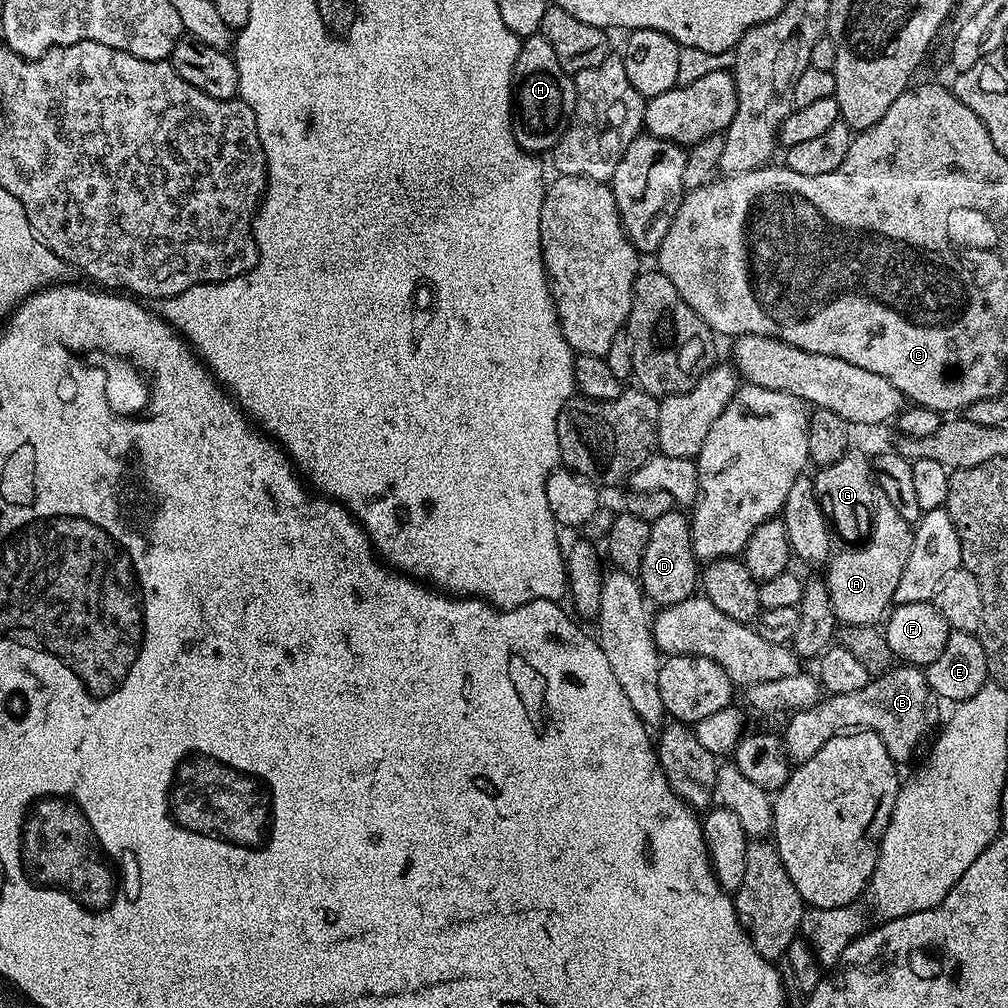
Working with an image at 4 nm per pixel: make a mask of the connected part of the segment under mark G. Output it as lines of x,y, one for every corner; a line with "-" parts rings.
856,446
849,447
838,462
820,468
815,473
816,497
828,517
835,535
844,542
863,542
872,534
872,509
876,506
878,489
874,483
869,453
859,452

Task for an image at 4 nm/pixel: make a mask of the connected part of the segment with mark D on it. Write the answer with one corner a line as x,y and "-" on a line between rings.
679,511
662,514
662,518
650,524
650,538
646,542
645,552
642,553
638,581
645,597
652,604
656,603
656,606
682,602
690,598
698,588
698,561
692,545
692,521

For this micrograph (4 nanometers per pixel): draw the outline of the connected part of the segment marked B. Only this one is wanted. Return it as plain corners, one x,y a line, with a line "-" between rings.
893,666
880,676
869,679
868,684
854,694
829,695
813,708
793,711
782,731
784,751
793,765
805,764
822,750
822,746
826,746
826,742
830,742
830,738
861,728
878,734
890,758
903,762
915,754
916,747
928,735
933,735
941,719
939,706
936,693
928,685
927,675
919,667

